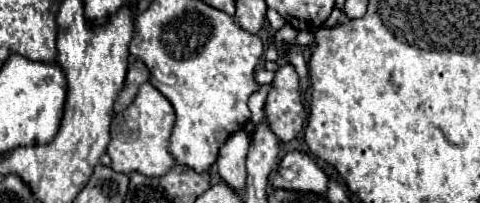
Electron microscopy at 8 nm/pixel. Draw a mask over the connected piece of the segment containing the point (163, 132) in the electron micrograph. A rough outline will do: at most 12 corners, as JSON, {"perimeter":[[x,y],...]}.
{"perimeter":[[145,82],[115,114],[111,168],[147,178],[175,164],[175,112]]}

